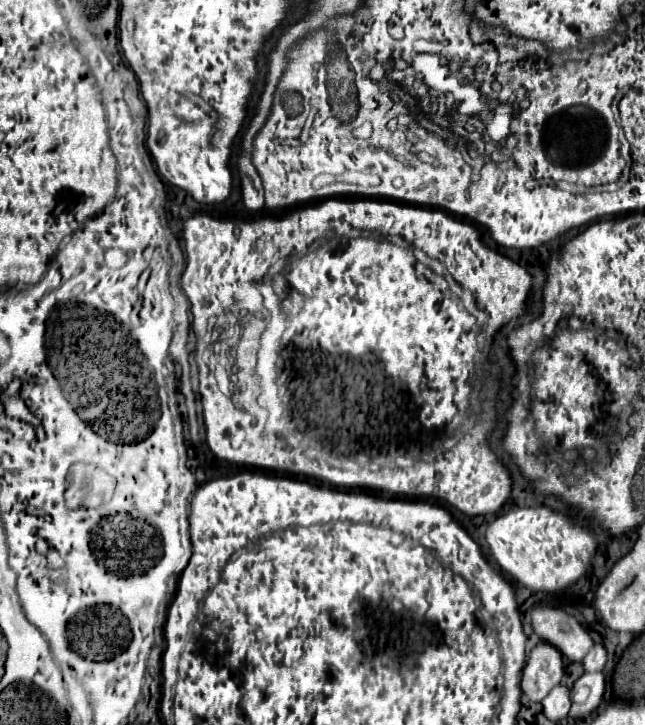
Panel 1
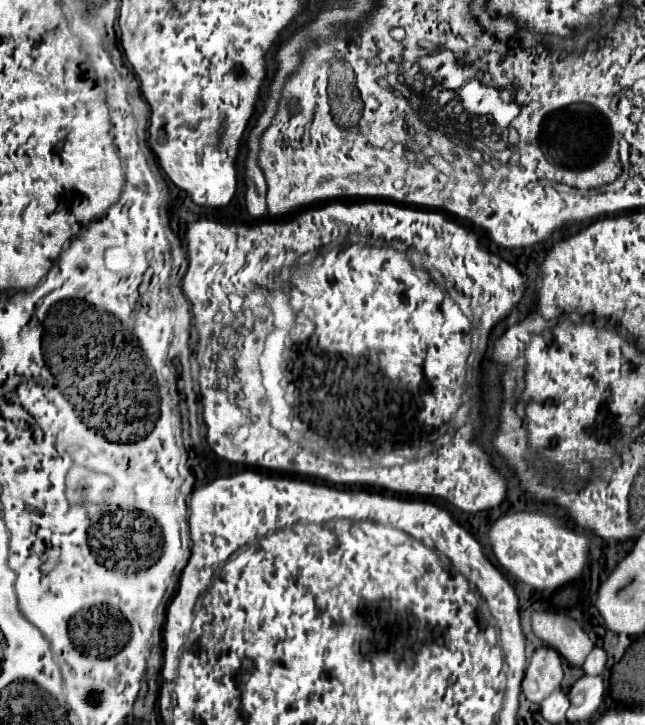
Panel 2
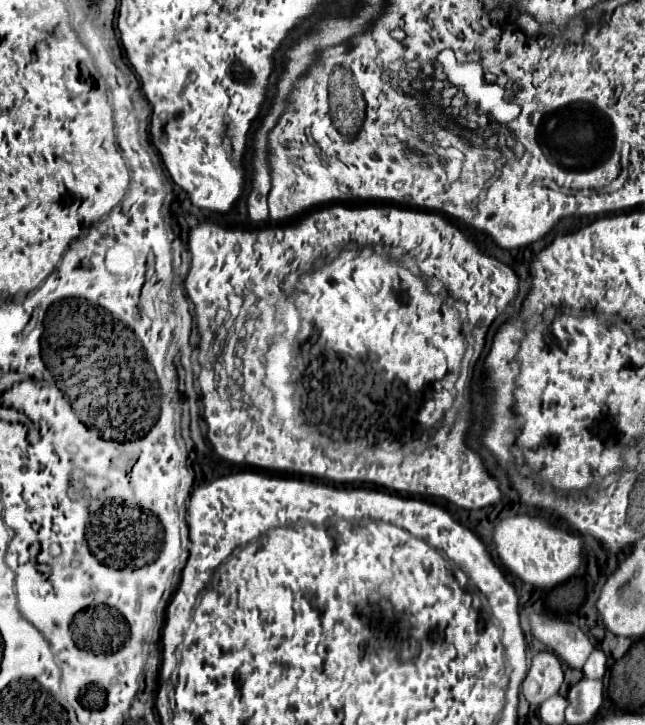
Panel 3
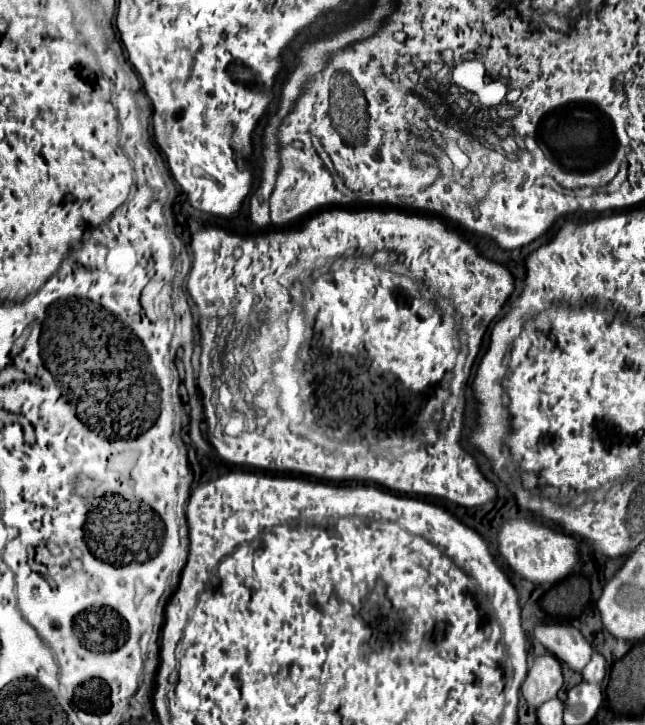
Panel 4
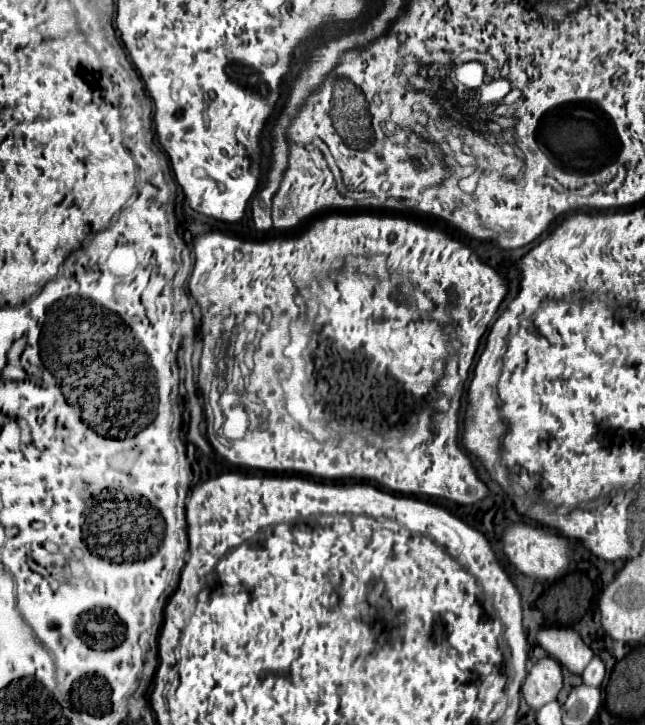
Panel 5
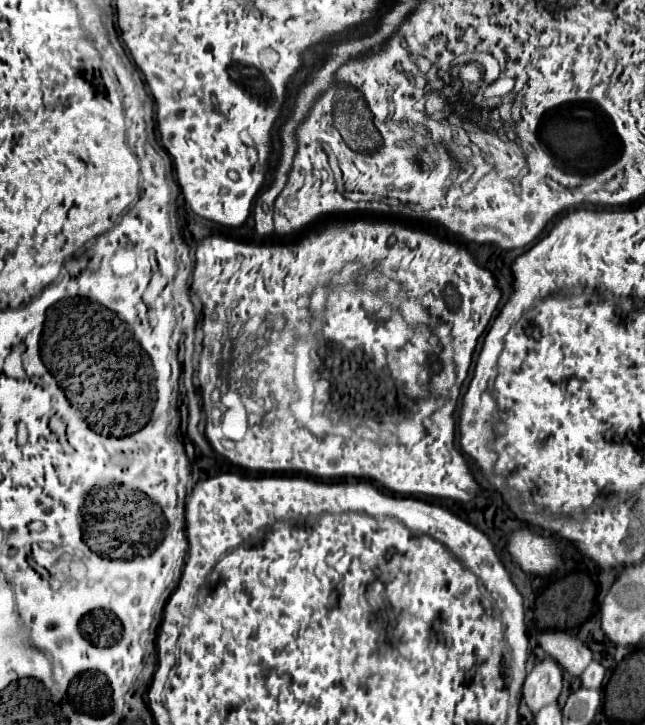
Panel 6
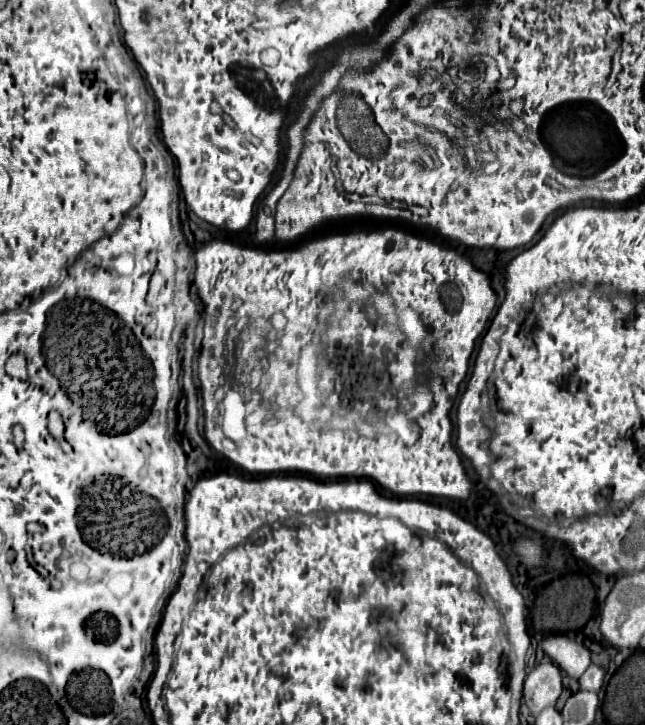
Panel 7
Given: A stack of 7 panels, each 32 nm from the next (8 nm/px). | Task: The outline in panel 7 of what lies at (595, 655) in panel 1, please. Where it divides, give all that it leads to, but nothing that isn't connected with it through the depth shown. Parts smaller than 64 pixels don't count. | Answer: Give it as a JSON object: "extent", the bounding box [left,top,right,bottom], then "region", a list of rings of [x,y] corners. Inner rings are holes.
{"extent":[580,664,604,690],"region":[[[590,664],[588,670],[580,676],[580,688],[582,690],[600,690],[604,680],[604,670],[598,664]]]}

